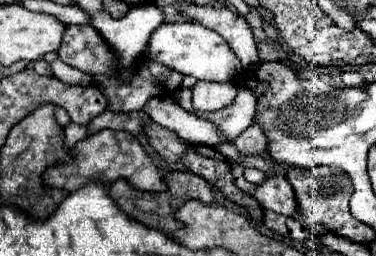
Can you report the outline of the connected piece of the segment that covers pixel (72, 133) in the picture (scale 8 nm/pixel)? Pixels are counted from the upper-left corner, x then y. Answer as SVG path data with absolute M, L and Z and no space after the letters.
M71 122L64 127L64 133L64 144L67 149L71 149L78 141L87 136L87 127Z

